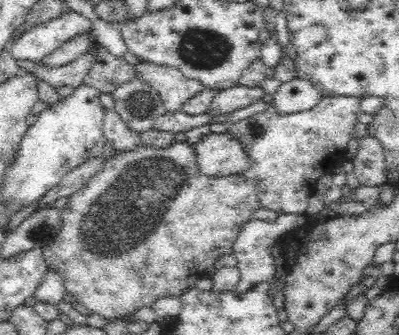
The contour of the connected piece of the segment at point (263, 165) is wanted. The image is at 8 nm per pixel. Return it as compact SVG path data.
M322 96L308 111L291 114L278 113L268 104L266 111L229 124L228 132L242 144L249 159L249 168L240 175L256 184L262 208L279 215L305 214L318 179L345 155L360 112L360 98Z

